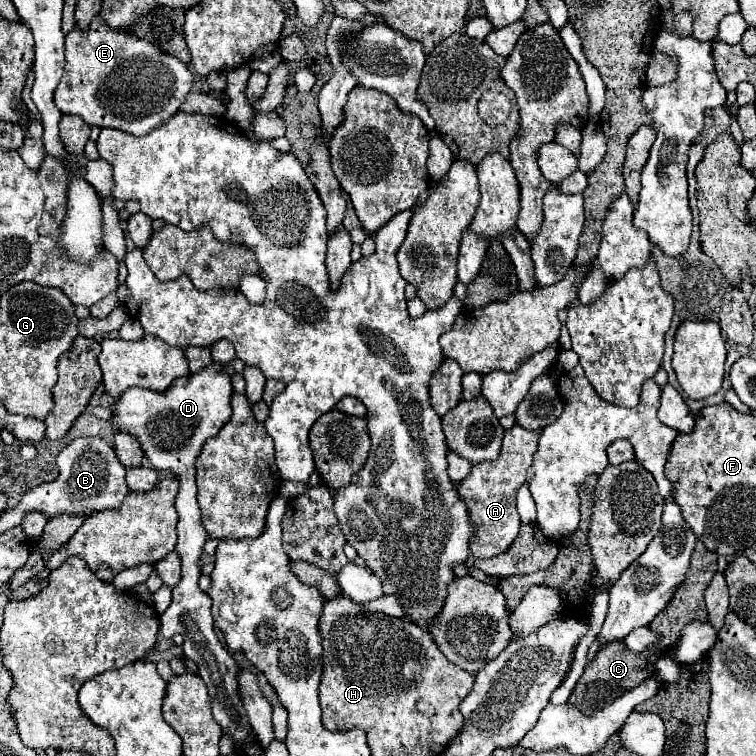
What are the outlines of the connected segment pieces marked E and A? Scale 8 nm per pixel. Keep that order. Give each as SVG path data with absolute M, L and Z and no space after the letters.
M98 15L88 29L74 27L65 37L64 74L54 103L60 113L78 115L88 125L110 127L130 135L146 135L180 111L192 87L192 73L186 63L160 51L152 43L112 29Z
M514 425L512 429L504 433L498 459L482 461L474 465L470 477L466 477L466 481L458 485L458 493L464 499L470 511L472 523L476 527L474 541L470 543L474 557L488 559L488 557L500 555L516 539L520 529L520 517L516 511L516 491L526 481L528 469L532 465L532 457L538 449L538 437L540 437L540 431L528 431L520 425Z

